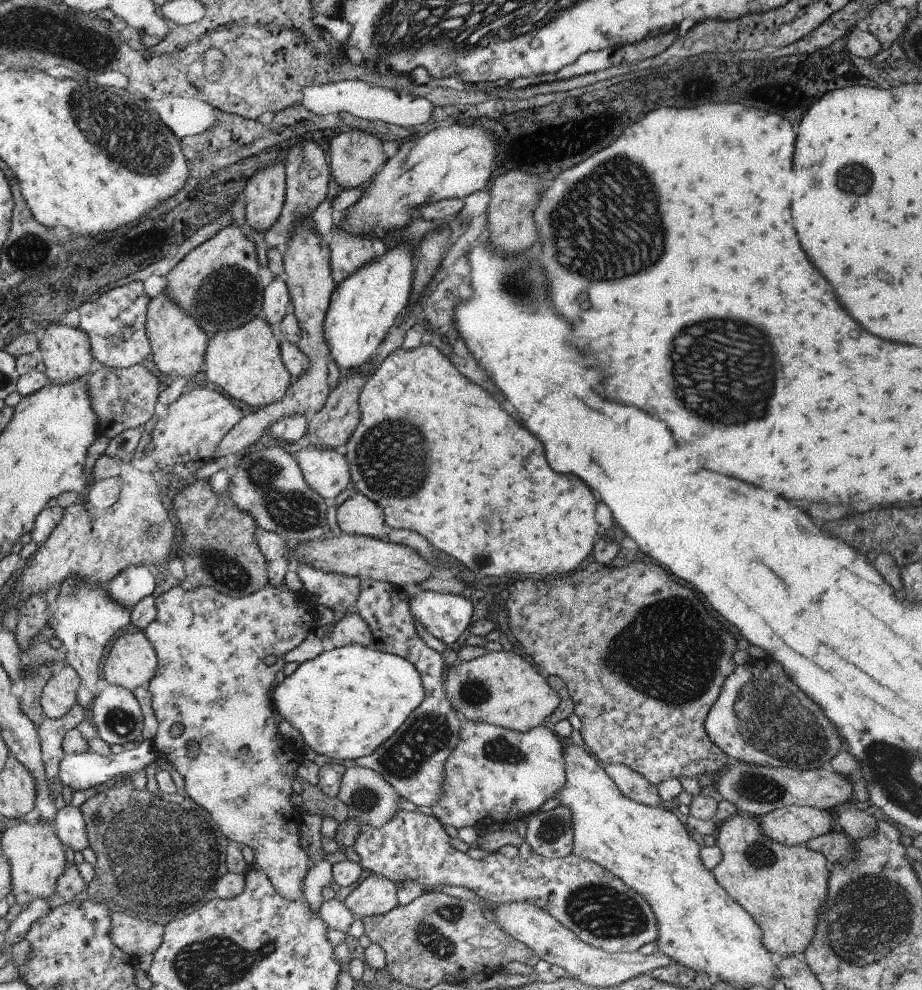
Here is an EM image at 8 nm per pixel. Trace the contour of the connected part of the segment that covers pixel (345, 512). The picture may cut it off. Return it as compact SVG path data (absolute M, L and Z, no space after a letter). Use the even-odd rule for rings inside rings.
M359 492L351 494L345 502L339 504L335 512L335 520L343 534L369 536L377 540L381 538L381 530L385 526L381 508Z

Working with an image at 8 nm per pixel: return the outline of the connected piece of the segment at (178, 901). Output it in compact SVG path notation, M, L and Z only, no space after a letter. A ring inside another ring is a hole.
M123 780L113 788L89 796L77 810L87 822L87 842L95 854L95 872L83 892L83 898L91 902L105 902L111 910L123 908L147 920L155 920L163 926L167 924L167 920L191 912L193 906L197 908L197 904L203 902L205 892L213 888L213 882L221 874L227 874L223 862L223 848L217 846L217 842L221 842L221 836L217 838L213 834L215 828L205 810L193 812L181 808L181 804L161 802L147 790L137 792L129 780ZM91 814L101 816L99 826L89 824Z

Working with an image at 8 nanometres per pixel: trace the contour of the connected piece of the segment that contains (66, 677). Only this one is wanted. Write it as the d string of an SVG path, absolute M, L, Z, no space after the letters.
M67 664L57 668L51 680L41 690L39 704L43 710L43 718L47 718L49 722L59 722L77 702L77 688L79 688L77 672Z

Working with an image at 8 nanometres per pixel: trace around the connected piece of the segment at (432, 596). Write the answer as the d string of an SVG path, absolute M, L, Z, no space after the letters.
M411 588L409 612L433 638L453 646L465 626L469 626L473 606L459 594L451 596Z

